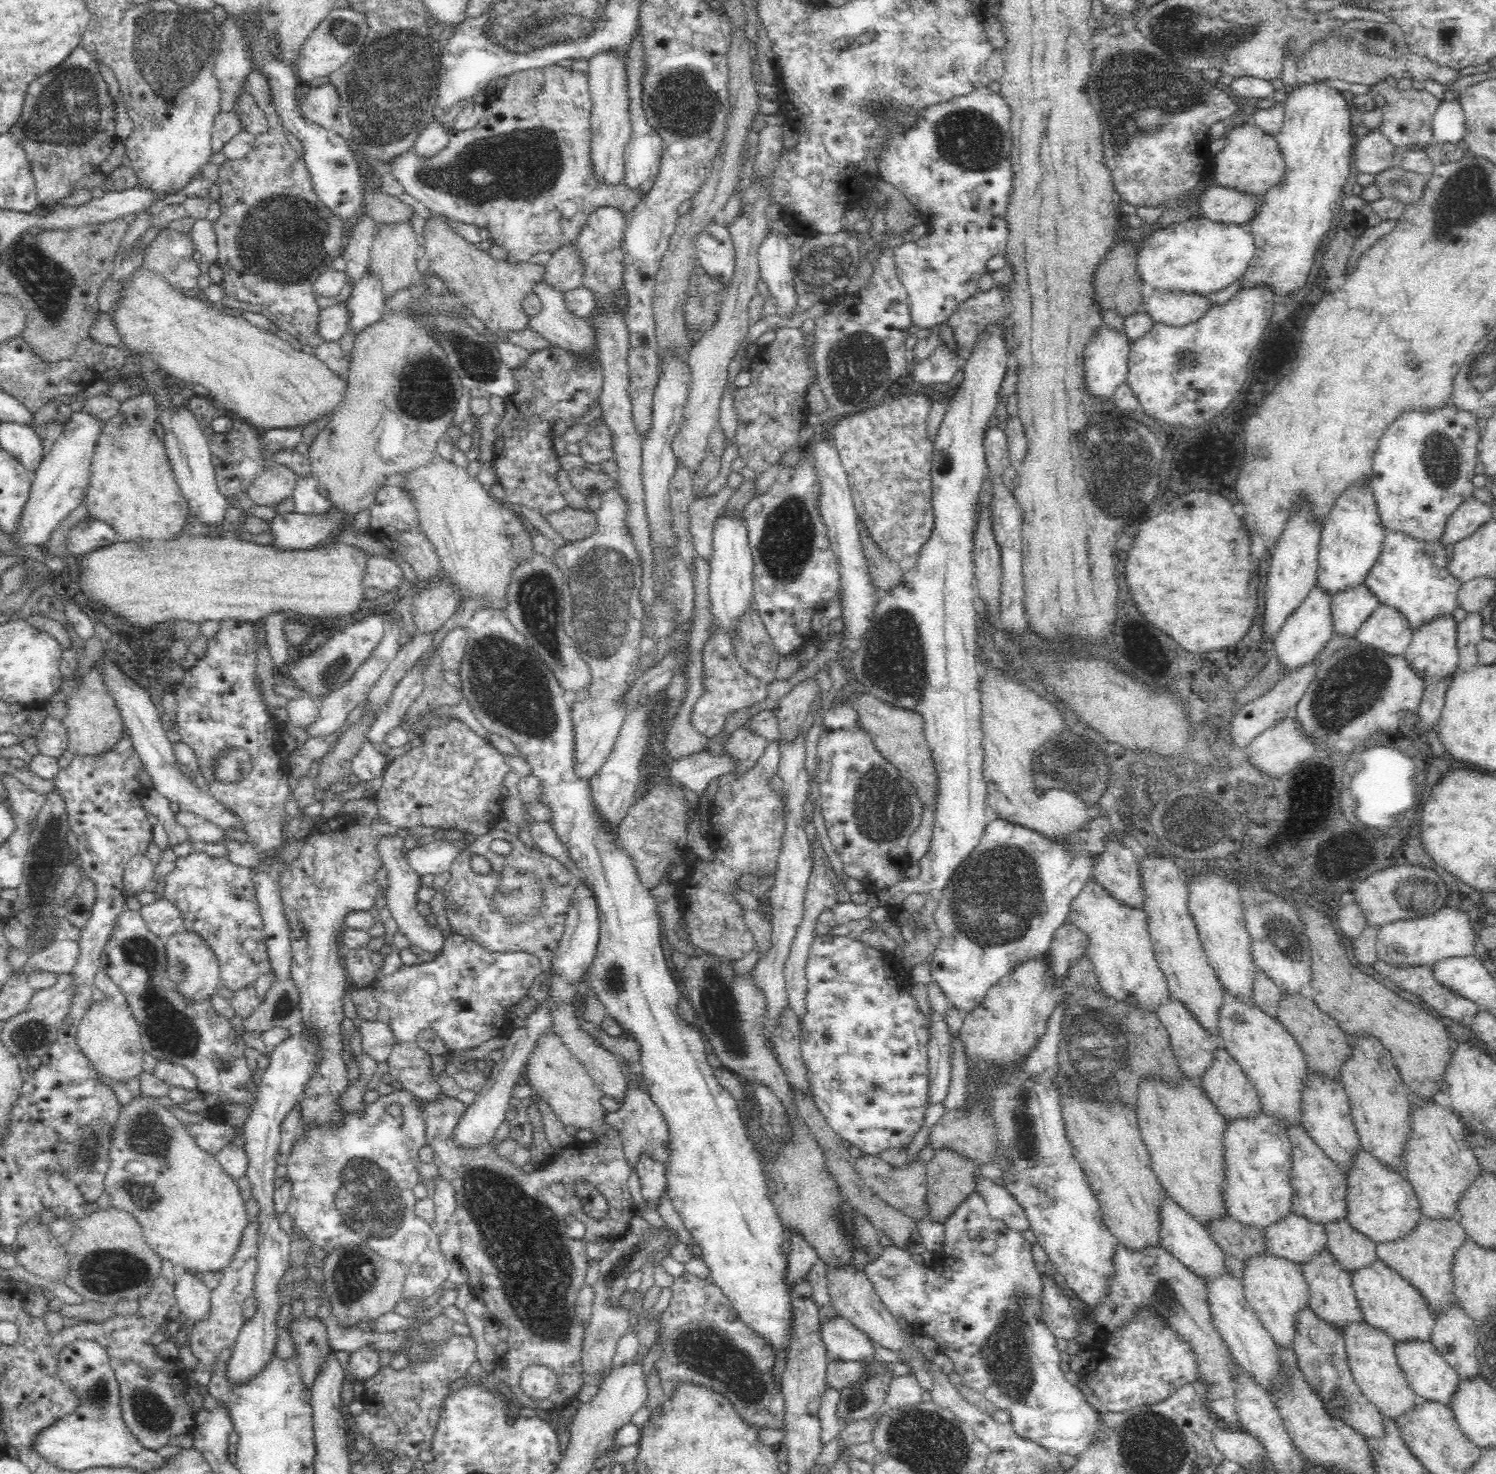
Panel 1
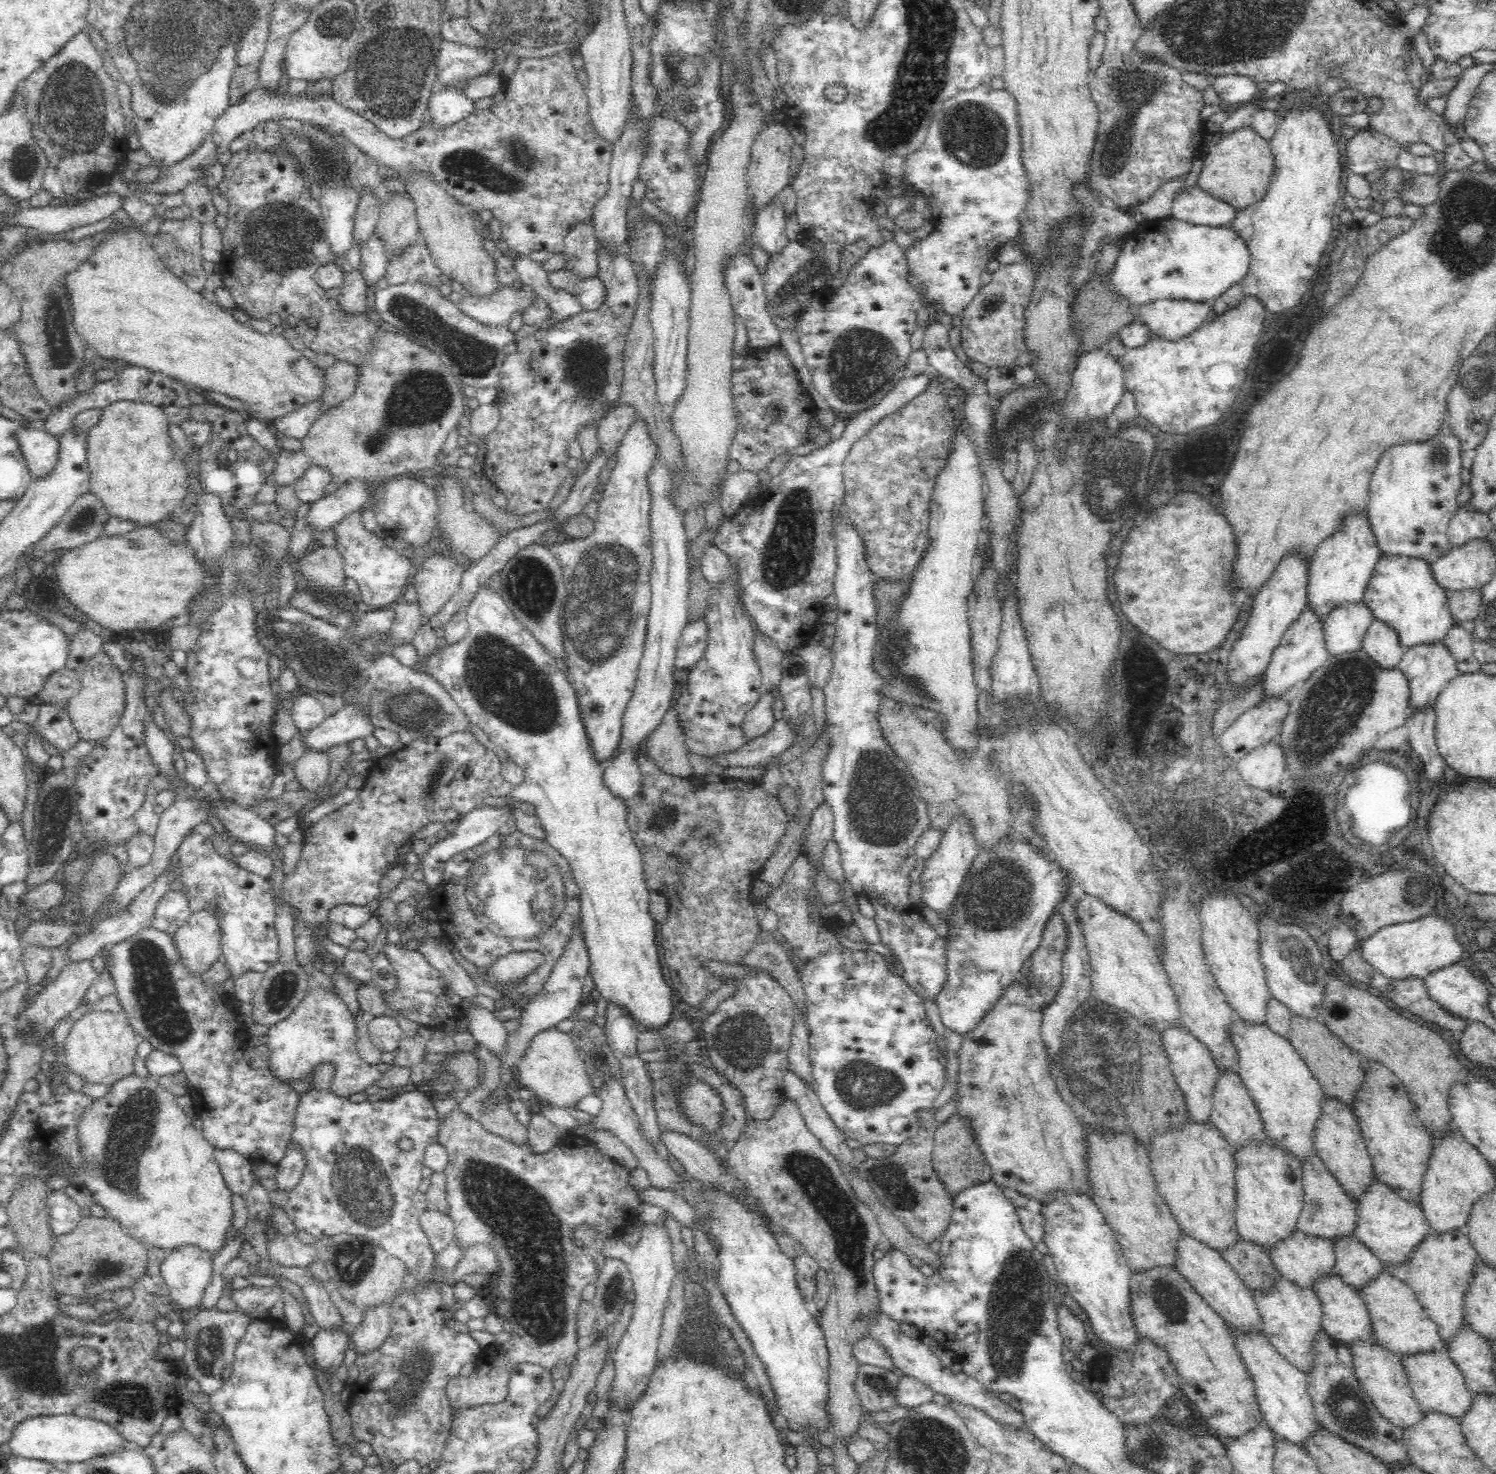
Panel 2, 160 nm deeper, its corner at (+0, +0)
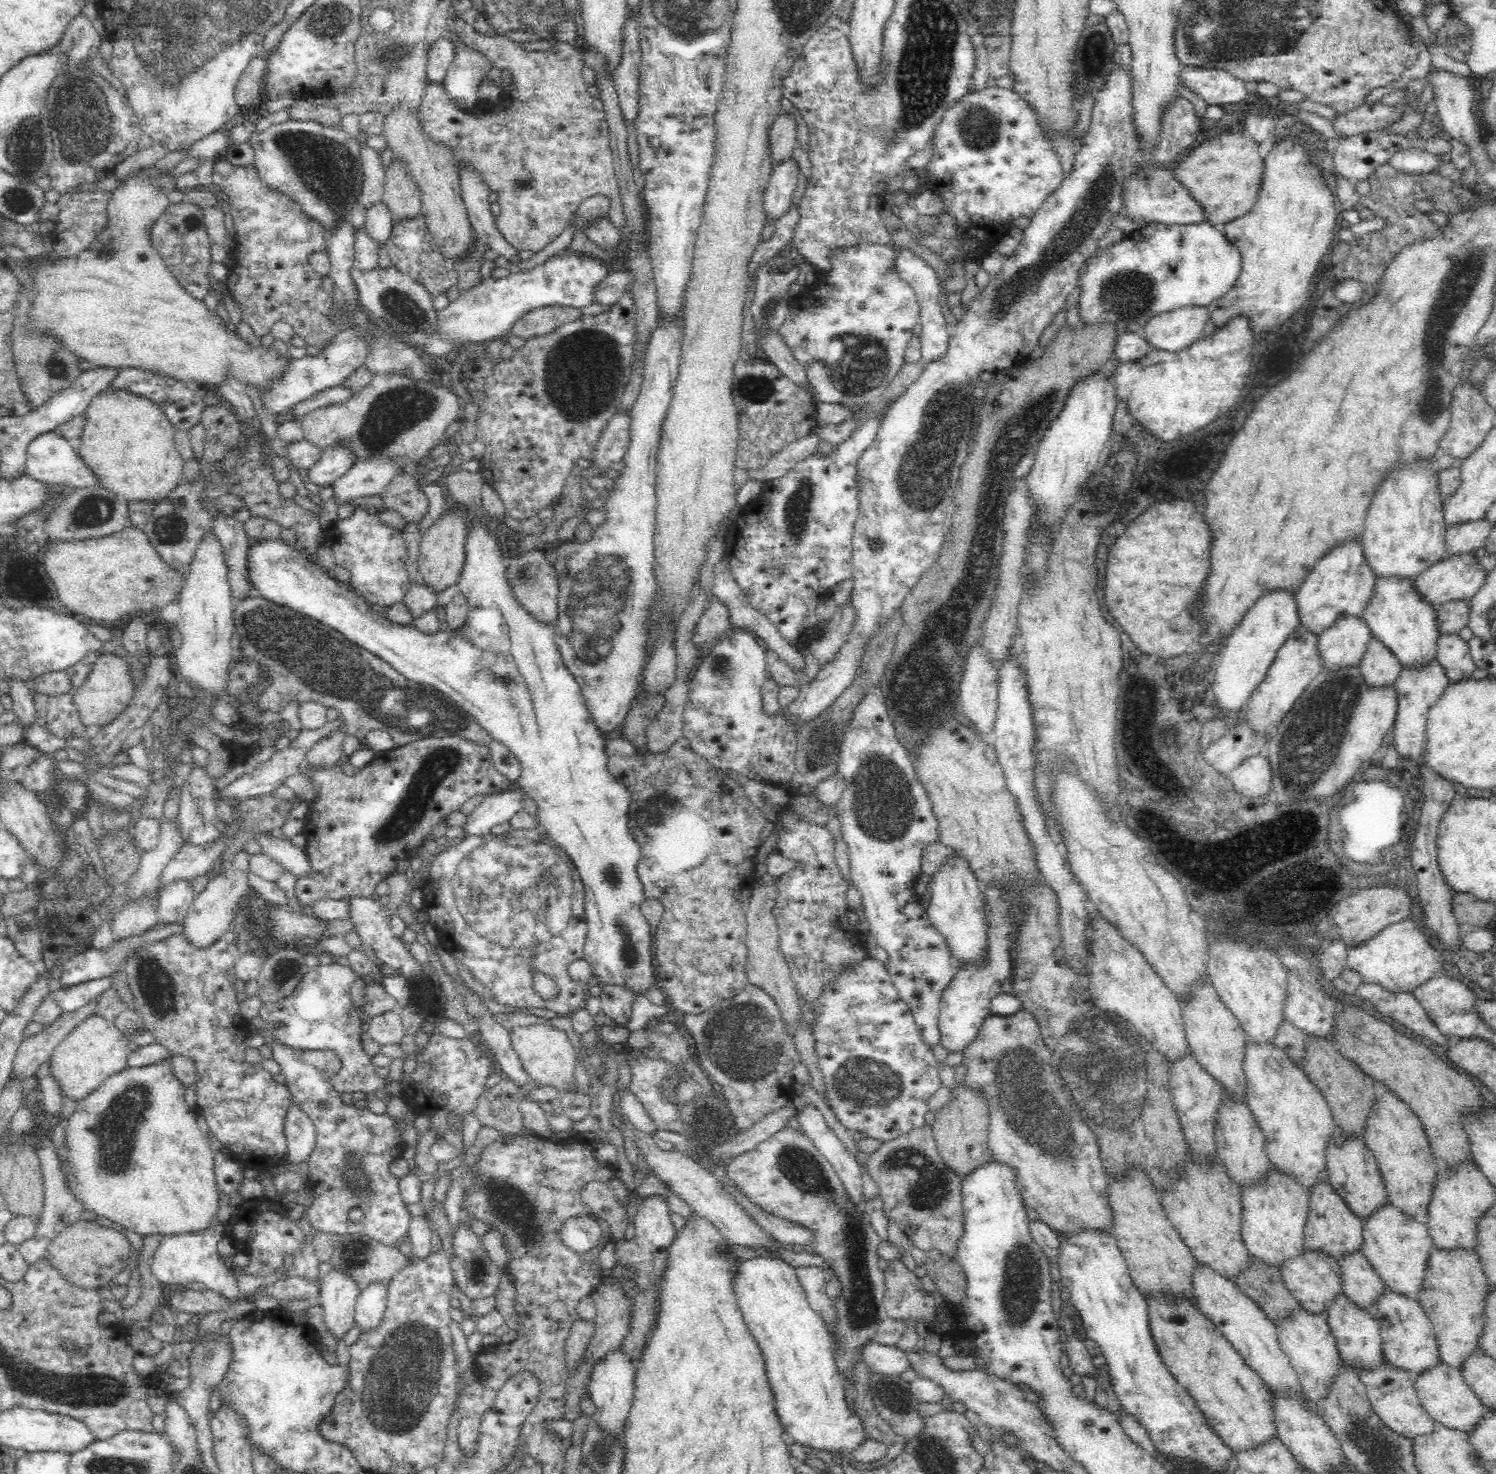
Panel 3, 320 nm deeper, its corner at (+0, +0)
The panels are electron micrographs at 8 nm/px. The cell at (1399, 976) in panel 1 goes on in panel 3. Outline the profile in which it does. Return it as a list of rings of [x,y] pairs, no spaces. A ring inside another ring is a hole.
[[[1363,982],[1354,996],[1366,1000],[1370,1006],[1382,1015],[1386,1015],[1394,1022],[1398,1022],[1434,1044],[1445,1045],[1452,1035],[1442,1033],[1438,1025],[1430,1019],[1422,1003],[1418,1001],[1413,990],[1406,992],[1391,992],[1382,984]]]

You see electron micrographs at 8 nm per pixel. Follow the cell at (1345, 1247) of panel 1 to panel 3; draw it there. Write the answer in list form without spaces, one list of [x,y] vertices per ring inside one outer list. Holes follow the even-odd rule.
[[[1358,1249],[1342,1253],[1338,1259],[1341,1292],[1360,1307],[1373,1312],[1375,1300],[1386,1288],[1383,1280]]]

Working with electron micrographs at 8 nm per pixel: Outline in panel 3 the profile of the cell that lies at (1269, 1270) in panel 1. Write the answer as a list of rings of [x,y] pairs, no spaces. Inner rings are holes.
[[[1298,1304],[1297,1307],[1273,1321],[1281,1351],[1286,1354],[1292,1368],[1297,1373],[1305,1396],[1310,1401],[1317,1402],[1328,1393],[1327,1384],[1342,1362],[1326,1315],[1322,1311],[1310,1311]]]

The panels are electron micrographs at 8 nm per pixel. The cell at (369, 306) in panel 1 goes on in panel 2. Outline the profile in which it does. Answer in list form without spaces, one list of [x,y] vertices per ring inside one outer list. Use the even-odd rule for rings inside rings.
[[[375,234],[364,247],[360,248],[361,263],[359,265],[359,273],[368,292],[378,290],[378,284],[386,276],[387,258],[383,254],[381,246]]]

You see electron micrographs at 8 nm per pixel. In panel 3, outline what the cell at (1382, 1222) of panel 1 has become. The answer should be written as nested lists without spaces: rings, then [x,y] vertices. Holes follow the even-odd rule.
[[[1390,1203],[1376,1207],[1363,1221],[1361,1253],[1370,1261],[1386,1288],[1416,1298],[1423,1268],[1433,1246],[1427,1225]]]

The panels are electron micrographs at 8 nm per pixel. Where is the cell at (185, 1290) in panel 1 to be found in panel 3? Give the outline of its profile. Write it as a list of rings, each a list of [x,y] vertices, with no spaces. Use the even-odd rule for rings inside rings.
[[[222,1223],[210,1226],[204,1232],[163,1236],[152,1255],[151,1271],[168,1290],[186,1289],[188,1284],[202,1282],[207,1289],[224,1293],[226,1297],[239,1295],[238,1277],[221,1262],[216,1244],[228,1236]]]

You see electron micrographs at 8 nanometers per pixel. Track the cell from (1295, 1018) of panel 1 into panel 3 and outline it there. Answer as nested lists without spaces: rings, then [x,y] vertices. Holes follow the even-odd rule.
[[[1305,1033],[1303,1047],[1301,1067],[1327,1100],[1334,1124],[1342,1130],[1342,1133],[1362,1135],[1369,1106],[1376,1098],[1372,1077],[1364,1073],[1364,1069],[1357,1062],[1344,1057],[1337,1050],[1332,1038],[1320,1037],[1316,1033]]]

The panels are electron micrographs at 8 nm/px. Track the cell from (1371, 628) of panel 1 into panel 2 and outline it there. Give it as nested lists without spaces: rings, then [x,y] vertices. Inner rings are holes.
[[[1374,617],[1363,636],[1364,651],[1384,668],[1396,667],[1406,648],[1400,643],[1398,629]]]

